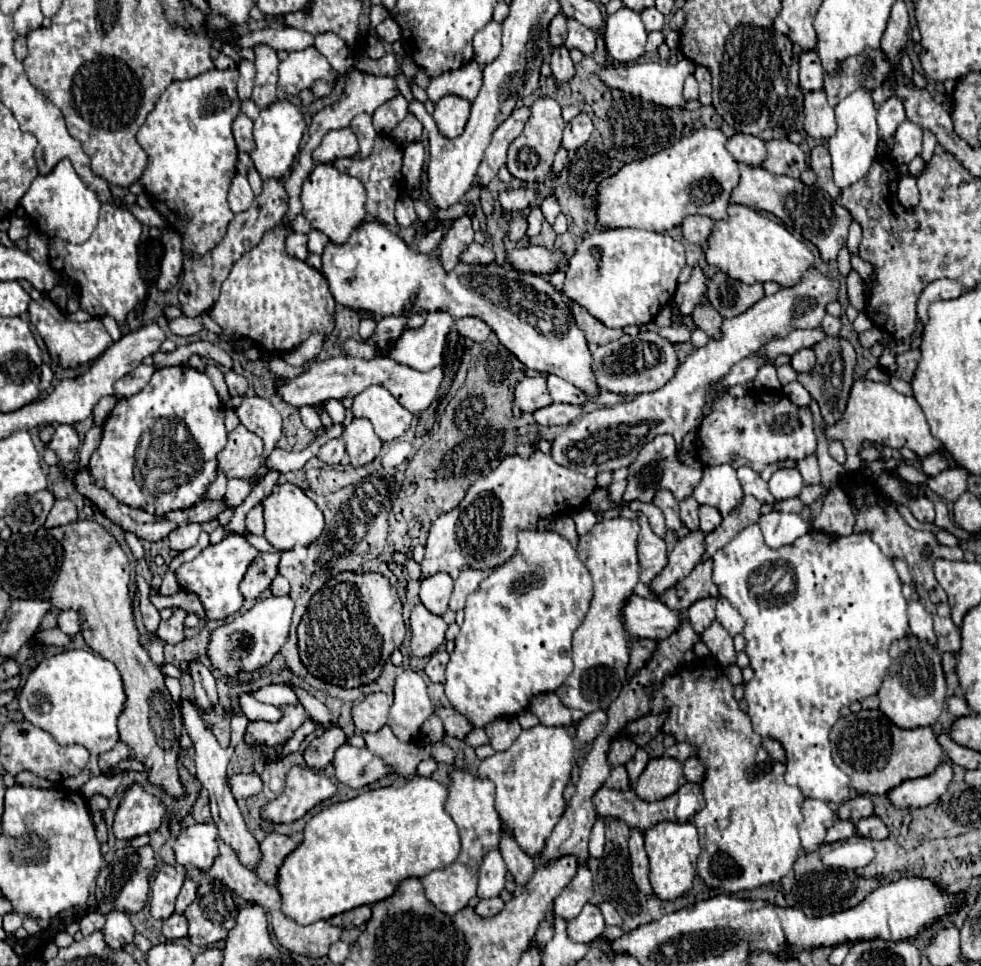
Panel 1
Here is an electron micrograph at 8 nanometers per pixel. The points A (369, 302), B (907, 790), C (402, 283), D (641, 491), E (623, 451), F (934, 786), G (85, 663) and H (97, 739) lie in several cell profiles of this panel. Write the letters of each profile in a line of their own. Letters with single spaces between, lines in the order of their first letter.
A C
B F
D
E
G H

